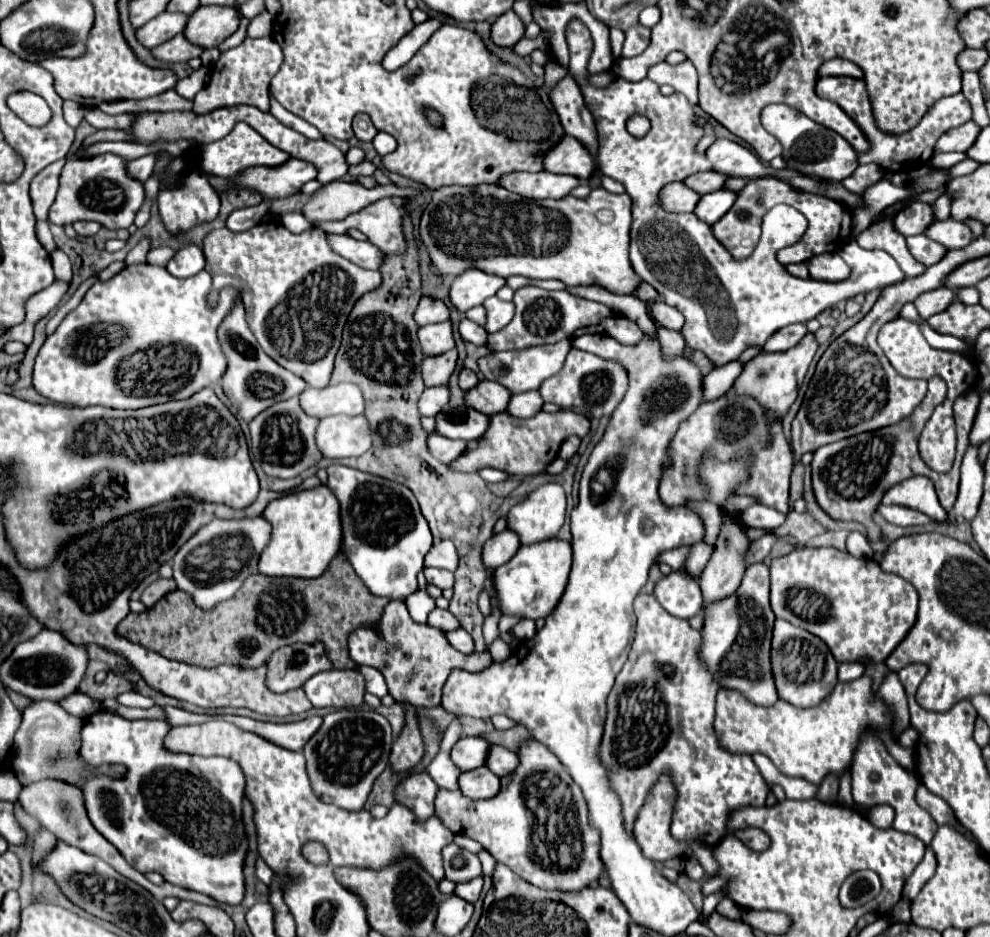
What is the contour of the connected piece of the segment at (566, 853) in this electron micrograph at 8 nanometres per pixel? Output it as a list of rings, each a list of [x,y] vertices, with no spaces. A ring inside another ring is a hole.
[[[523,740],[517,748],[519,756],[519,768],[515,774],[501,778],[501,788],[497,796],[491,800],[469,800],[461,792],[447,792],[439,790],[435,798],[435,816],[443,820],[445,828],[451,828],[453,834],[469,836],[471,840],[477,840],[483,844],[483,848],[497,860],[509,866],[519,878],[527,880],[533,886],[539,886],[543,890],[581,890],[589,886],[593,880],[599,878],[603,872],[603,862],[599,858],[599,834],[593,830],[587,822],[587,806],[583,800],[583,794],[579,786],[571,780],[571,776],[565,772],[565,778],[557,774],[557,770],[565,770],[565,766],[557,760],[549,748],[537,740]],[[547,798],[553,806],[553,816],[541,816],[541,808],[545,812]]]

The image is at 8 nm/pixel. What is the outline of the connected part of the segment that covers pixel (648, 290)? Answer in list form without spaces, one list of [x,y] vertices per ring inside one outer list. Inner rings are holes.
[[[639,282],[639,286],[637,286],[637,290],[633,292],[633,296],[639,298],[639,300],[643,300],[643,302],[647,302],[649,298],[659,298],[659,294],[657,294],[651,286],[647,286],[645,282]]]

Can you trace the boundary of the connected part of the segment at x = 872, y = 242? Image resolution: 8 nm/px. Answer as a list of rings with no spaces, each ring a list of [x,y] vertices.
[[[885,218],[883,222],[871,224],[867,230],[855,236],[855,242],[865,250],[885,250],[891,254],[901,270],[907,276],[919,276],[927,270],[925,264],[919,264],[905,246],[905,238],[893,230],[893,218]]]

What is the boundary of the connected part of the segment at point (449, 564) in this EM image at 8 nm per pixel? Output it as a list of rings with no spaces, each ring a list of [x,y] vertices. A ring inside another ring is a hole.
[[[443,540],[443,542],[433,544],[433,548],[425,556],[425,566],[431,566],[431,568],[447,568],[451,572],[457,568],[457,562],[459,562],[457,550],[455,550],[453,542],[449,542],[449,540]]]

